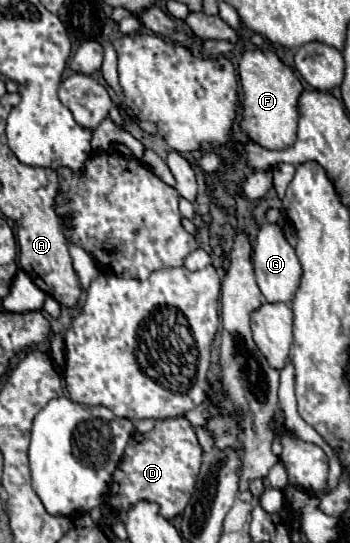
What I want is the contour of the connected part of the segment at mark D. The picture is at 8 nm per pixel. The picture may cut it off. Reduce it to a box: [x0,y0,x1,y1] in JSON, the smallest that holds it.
[109,418,201,520]

